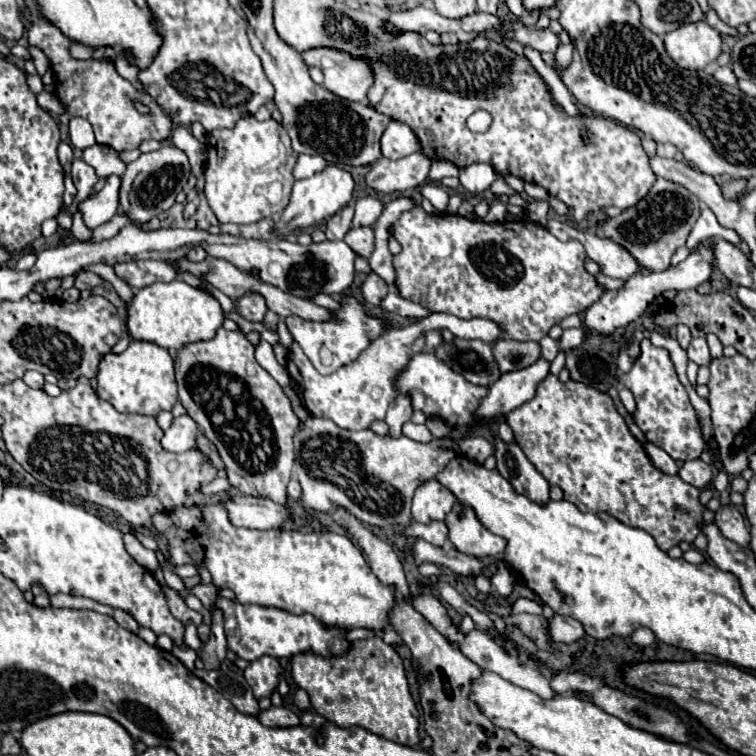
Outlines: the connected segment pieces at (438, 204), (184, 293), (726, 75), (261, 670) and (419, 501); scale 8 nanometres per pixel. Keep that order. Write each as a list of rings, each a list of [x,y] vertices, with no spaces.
[[[428,183],[428,185],[422,187],[422,195],[434,205],[434,209],[436,209],[438,213],[444,213],[444,211],[446,211],[446,207],[448,207],[448,199],[450,199],[450,193],[448,193],[444,187],[434,185],[434,183]]]
[[[174,279],[170,283],[152,283],[144,289],[138,289],[132,305],[128,307],[128,331],[134,339],[140,341],[152,341],[166,349],[180,349],[182,345],[194,343],[194,341],[206,341],[216,335],[216,329],[224,323],[224,311],[214,295],[210,295],[202,287],[192,287],[180,279]]]
[[[718,67],[714,77],[720,81],[720,83],[726,83],[726,85],[736,85],[736,75],[730,67]]]
[[[260,657],[256,661],[252,661],[246,669],[244,669],[244,677],[250,683],[254,697],[270,697],[270,693],[276,689],[278,685],[278,675],[282,673],[280,663],[274,657]]]
[[[436,479],[426,481],[420,485],[414,493],[414,503],[412,503],[412,517],[414,521],[420,523],[430,523],[430,521],[444,521],[448,511],[452,509],[456,497],[452,491],[442,487]]]

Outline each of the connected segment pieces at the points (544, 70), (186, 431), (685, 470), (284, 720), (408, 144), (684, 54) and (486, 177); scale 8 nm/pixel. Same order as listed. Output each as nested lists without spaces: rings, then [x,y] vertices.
[[[524,47],[524,55],[530,59],[530,63],[534,65],[534,69],[548,81],[548,85],[552,87],[552,95],[554,95],[554,99],[562,105],[562,109],[564,109],[568,115],[572,115],[572,117],[580,115],[580,109],[578,109],[578,105],[574,103],[574,97],[572,97],[570,91],[564,87],[564,83],[560,81],[560,77],[542,61],[540,53],[534,51],[534,49],[530,49],[530,47]]]
[[[188,415],[176,417],[170,425],[170,429],[164,431],[164,435],[162,435],[162,447],[166,451],[174,451],[174,453],[190,451],[196,447],[196,433],[198,433],[198,427]]]
[[[692,459],[692,461],[686,461],[678,473],[686,483],[690,483],[692,487],[706,487],[708,483],[712,483],[712,467],[702,461],[702,459]]]
[[[270,707],[262,709],[258,713],[258,721],[266,727],[294,727],[300,725],[300,719],[296,713],[292,713],[288,707]]]
[[[392,121],[382,135],[382,155],[388,159],[402,159],[420,151],[420,141],[416,133],[400,121]]]
[[[706,21],[688,23],[666,33],[664,45],[668,55],[684,69],[704,69],[716,61],[722,49],[722,37]]]
[[[474,163],[472,167],[462,167],[460,169],[460,185],[474,193],[474,195],[482,195],[500,175],[496,175],[496,171],[492,171],[492,165],[488,163]]]

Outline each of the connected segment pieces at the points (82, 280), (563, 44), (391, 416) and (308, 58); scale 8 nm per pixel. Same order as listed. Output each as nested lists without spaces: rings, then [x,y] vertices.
[[[82,271],[76,277],[76,287],[78,289],[92,289],[92,287],[100,287],[100,285],[104,285],[104,279],[100,275],[96,275],[96,273]]]
[[[562,29],[562,33],[560,33],[558,37],[560,37],[560,47],[558,47],[558,51],[556,51],[556,63],[558,63],[560,67],[566,67],[566,65],[570,65],[574,47],[572,47],[568,35],[564,33],[564,29]]]
[[[398,395],[398,397],[392,401],[392,405],[388,407],[388,413],[386,413],[386,419],[384,419],[386,425],[390,427],[388,435],[394,437],[394,439],[402,437],[402,425],[404,425],[406,421],[410,421],[410,417],[412,417],[410,399],[408,399],[406,395]]]
[[[316,47],[302,53],[304,63],[318,65],[324,73],[324,87],[346,101],[366,101],[366,91],[374,83],[372,61],[368,57],[348,55],[334,47]]]

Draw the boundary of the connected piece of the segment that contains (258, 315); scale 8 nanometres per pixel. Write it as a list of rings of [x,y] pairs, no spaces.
[[[248,293],[244,295],[242,299],[234,301],[236,305],[236,311],[248,319],[248,321],[262,321],[264,319],[264,313],[266,313],[266,303],[264,303],[264,297],[262,295],[256,295],[256,293]]]

